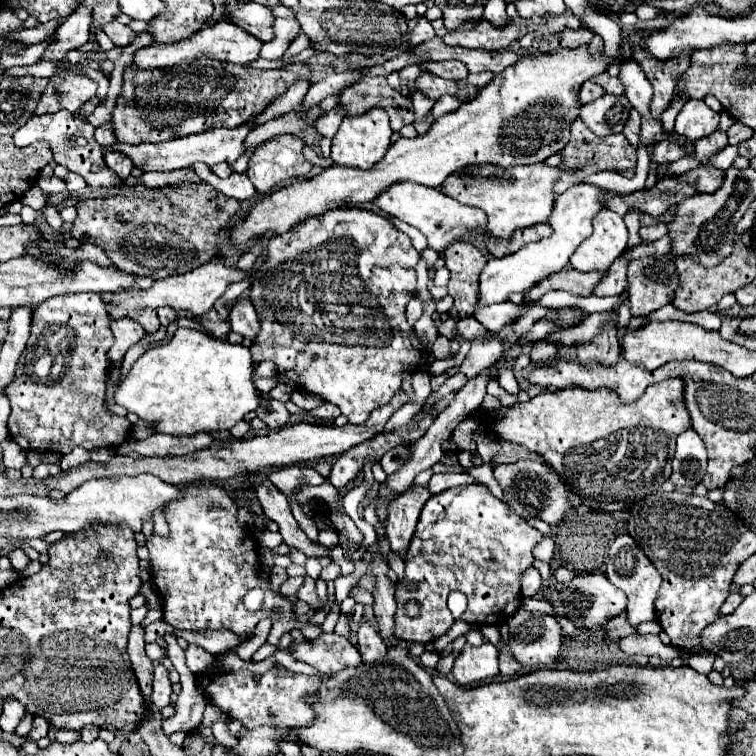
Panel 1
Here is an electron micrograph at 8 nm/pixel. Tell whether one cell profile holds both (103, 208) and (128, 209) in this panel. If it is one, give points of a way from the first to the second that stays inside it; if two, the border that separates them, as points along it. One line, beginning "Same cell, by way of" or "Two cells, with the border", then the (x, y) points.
Same cell, by way of (116, 203)

